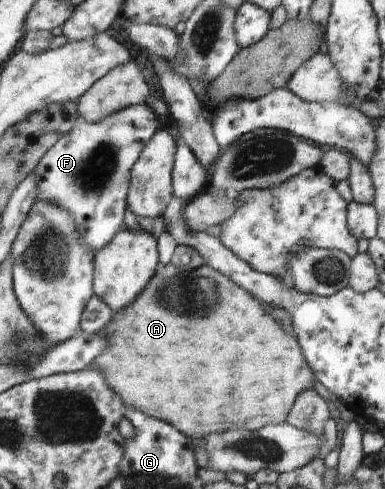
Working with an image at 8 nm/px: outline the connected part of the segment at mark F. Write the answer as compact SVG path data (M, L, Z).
M149 104L131 105L126 109L118 110L101 121L87 122L81 120L45 153L37 163L36 174L36 200L53 201L65 207L76 220L78 229L84 241L95 251L113 240L124 226L126 196L129 190L131 169L145 145L153 134L157 133L157 116L149 108Z

